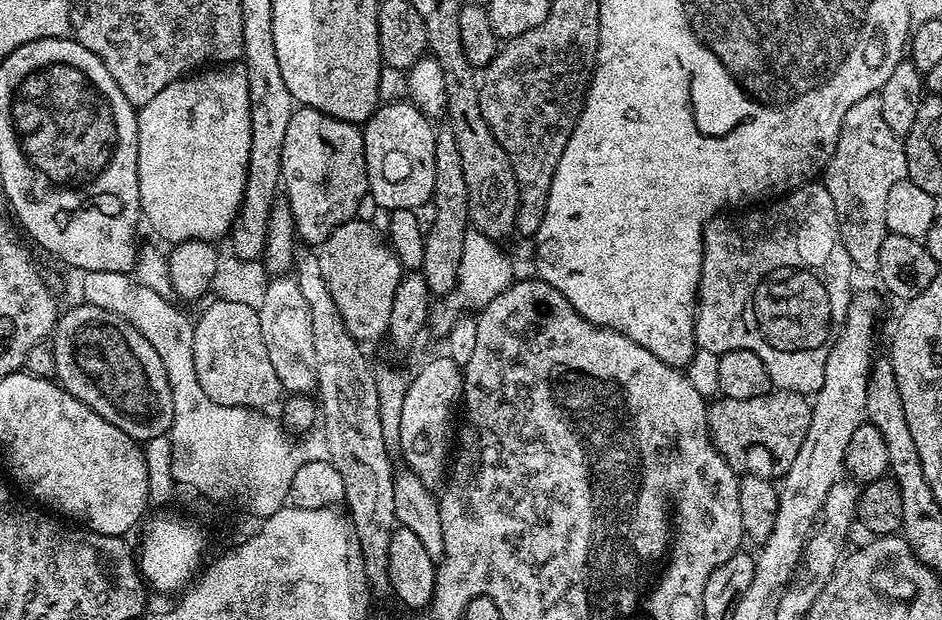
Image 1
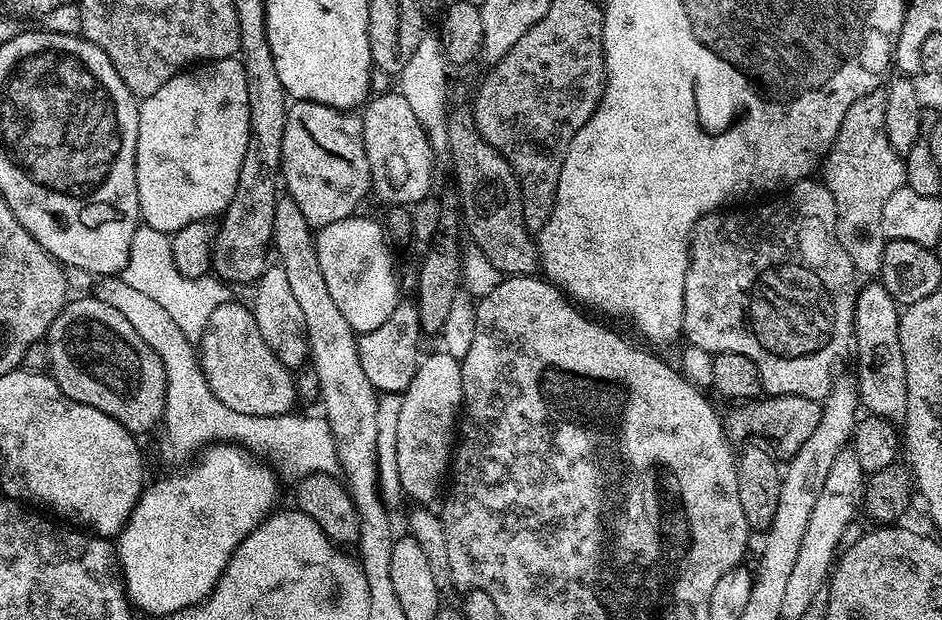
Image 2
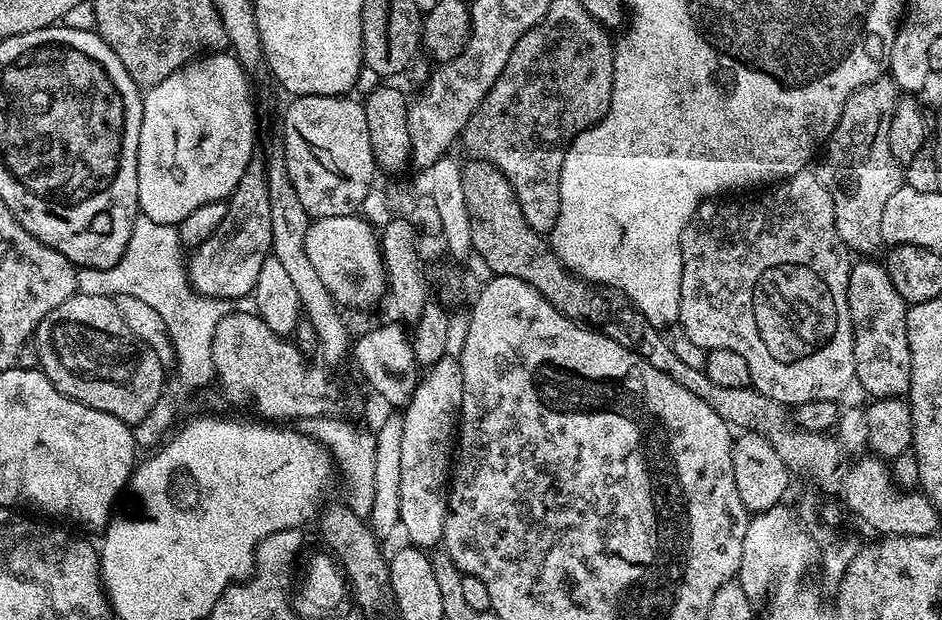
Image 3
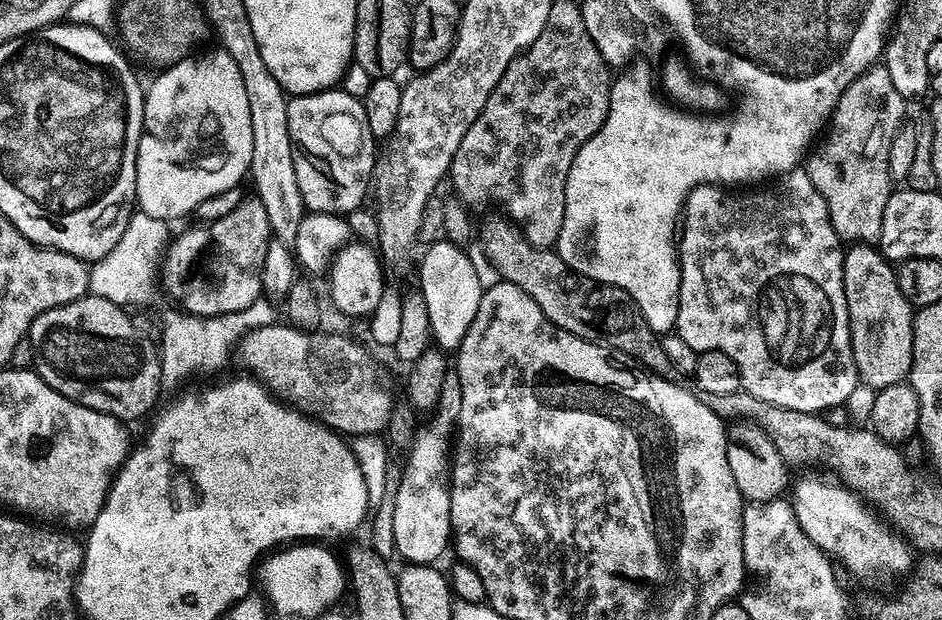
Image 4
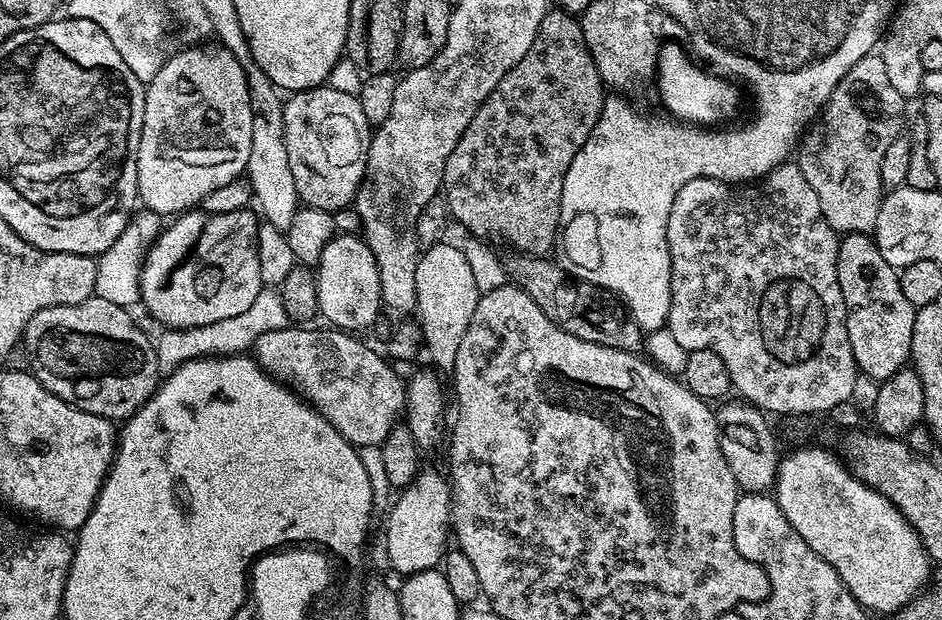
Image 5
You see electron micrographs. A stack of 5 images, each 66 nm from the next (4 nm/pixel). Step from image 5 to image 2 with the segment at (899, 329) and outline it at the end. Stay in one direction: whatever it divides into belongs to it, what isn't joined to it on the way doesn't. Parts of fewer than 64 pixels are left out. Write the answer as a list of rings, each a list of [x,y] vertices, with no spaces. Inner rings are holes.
[[[868,282],[857,291],[852,323],[854,356],[856,352],[854,387],[865,413],[885,416],[893,422],[903,421],[906,410],[906,358],[902,358],[902,342],[898,338],[900,313],[896,299],[883,284]]]

